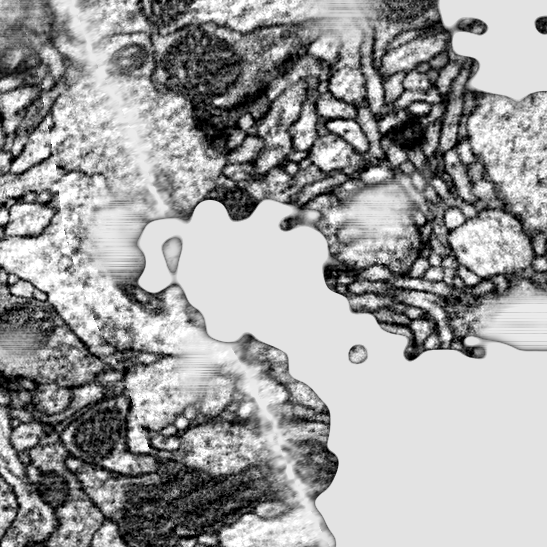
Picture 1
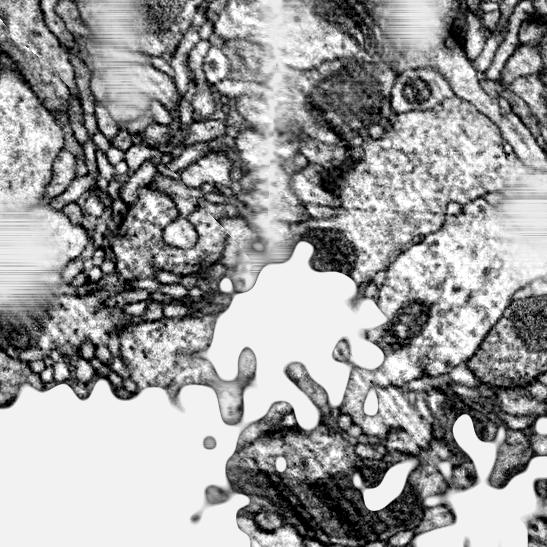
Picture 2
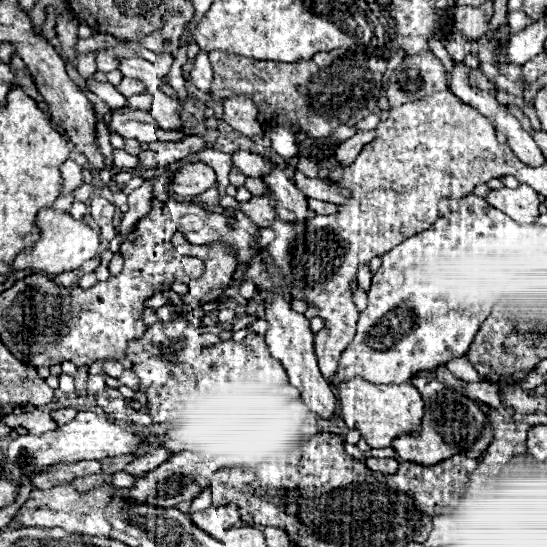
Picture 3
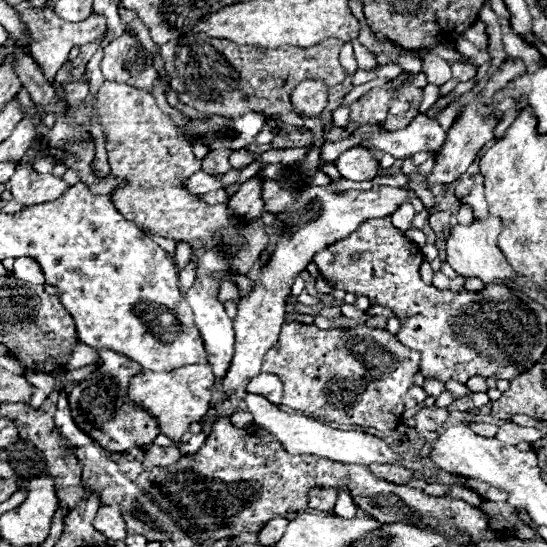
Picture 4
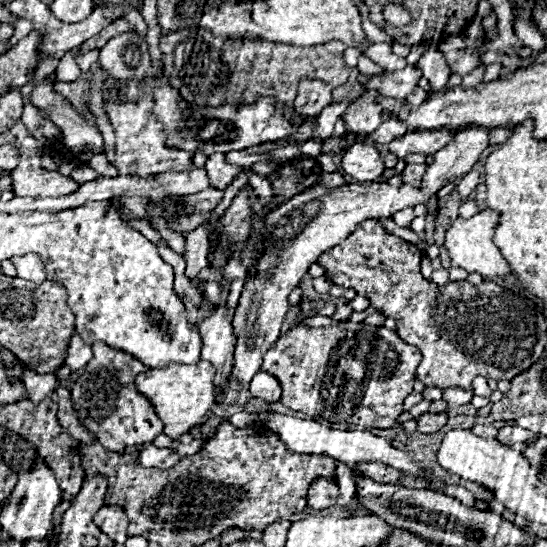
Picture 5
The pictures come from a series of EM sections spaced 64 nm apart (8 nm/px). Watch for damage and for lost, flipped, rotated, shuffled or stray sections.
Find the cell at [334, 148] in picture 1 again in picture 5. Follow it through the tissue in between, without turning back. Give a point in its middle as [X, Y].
[364, 163]

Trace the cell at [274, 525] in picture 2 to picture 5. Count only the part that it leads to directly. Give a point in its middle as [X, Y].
[274, 537]

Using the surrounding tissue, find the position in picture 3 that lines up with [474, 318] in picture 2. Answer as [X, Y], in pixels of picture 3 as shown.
[467, 311]

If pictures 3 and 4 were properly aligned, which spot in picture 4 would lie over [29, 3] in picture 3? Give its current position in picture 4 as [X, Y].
[516, 15]

